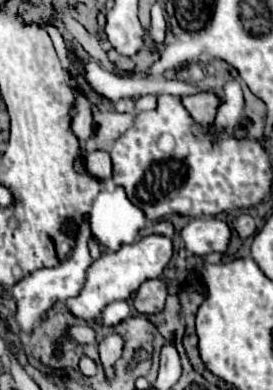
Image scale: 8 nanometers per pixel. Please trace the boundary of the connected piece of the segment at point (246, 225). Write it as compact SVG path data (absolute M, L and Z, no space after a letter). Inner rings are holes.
M240 214L240 216L234 220L234 228L236 228L236 232L240 234L240 238L248 238L248 236L254 234L256 222L254 222L254 218L248 216L248 214Z

